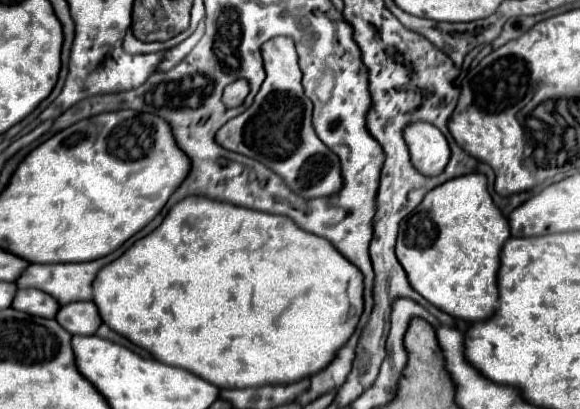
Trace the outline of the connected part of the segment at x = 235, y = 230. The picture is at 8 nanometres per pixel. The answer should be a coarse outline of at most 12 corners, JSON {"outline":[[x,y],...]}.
{"outline":[[209,198],[93,282],[105,324],[229,390],[315,376],[363,274]]}

